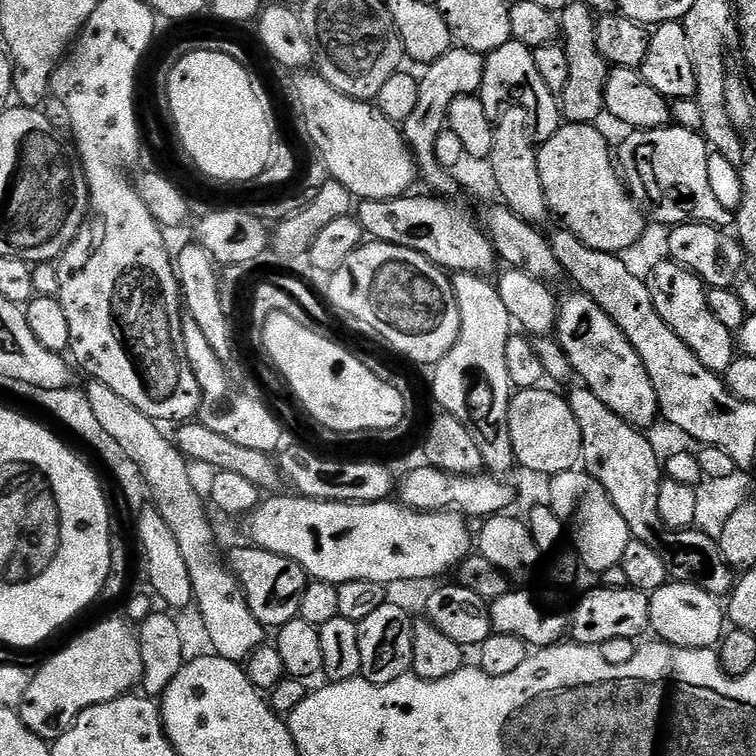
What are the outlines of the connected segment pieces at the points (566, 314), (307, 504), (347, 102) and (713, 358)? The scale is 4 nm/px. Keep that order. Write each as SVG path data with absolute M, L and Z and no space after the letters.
M579 290L573 293L559 301L554 329L555 339L559 340L562 350L566 350L566 358L570 358L573 373L581 376L583 387L610 406L618 418L630 422L630 426L648 430L658 420L660 407L658 394L654 394L654 382L650 382L650 374L646 372L638 350L594 298Z
M272 494L269 498L261 499L257 508L247 517L246 535L255 547L265 548L274 554L282 554L282 558L290 558L294 562L298 562L303 566L304 571L308 573L312 580L321 580L322 582L330 582L337 586L346 582L354 582L355 580L369 580L370 582L378 582L385 586L393 586L392 584L400 584L403 580L432 580L435 576L444 576L447 572L455 573L466 557L470 555L474 548L474 536L468 533L469 521L465 519L459 512L420 512L416 508L407 508L404 504L393 502L391 499L379 500L373 504L353 504L352 501L338 502L337 500L318 500L311 496L302 496L299 494L291 494L292 496L276 496L280 494Z
M300 72L295 75L296 108L300 111L301 122L308 127L308 136L313 146L320 151L328 167L327 175L342 182L342 186L346 186L346 190L350 190L353 197L360 200L393 200L405 195L411 189L408 187L418 180L418 169L416 158L404 140L404 133L397 121L386 118L386 114L382 114L375 103L355 100L352 96L334 90L334 86L330 86L330 82L326 82L319 73L310 73Z
M667 258L658 263L647 277L650 298L654 298L654 310L694 350L698 362L706 366L706 370L722 374L730 366L730 362L738 355L738 345L734 339L734 334L714 318L714 310L710 310L708 301L708 288L704 281L689 270L677 264L675 260Z

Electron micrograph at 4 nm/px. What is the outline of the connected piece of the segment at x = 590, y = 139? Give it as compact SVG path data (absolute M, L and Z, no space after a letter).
M561 123L554 135L539 145L538 175L542 178L542 190L553 217L560 219L563 227L569 228L579 240L586 242L594 250L623 254L642 238L646 227L646 216L639 204L628 193L617 165L614 152L608 149L608 140L599 132L596 124Z

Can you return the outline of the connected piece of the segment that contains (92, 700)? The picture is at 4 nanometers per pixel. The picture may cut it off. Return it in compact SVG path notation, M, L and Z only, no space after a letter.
M104 620L76 636L40 669L35 669L30 690L19 706L20 717L34 734L46 741L57 740L72 721L90 706L127 696L144 679L142 650L137 629L128 620Z

